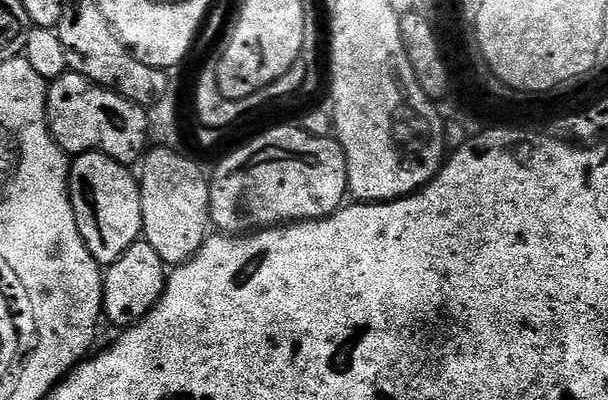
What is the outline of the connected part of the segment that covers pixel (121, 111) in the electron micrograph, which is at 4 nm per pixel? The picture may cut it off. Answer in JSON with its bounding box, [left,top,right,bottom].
[48,70,150,164]

